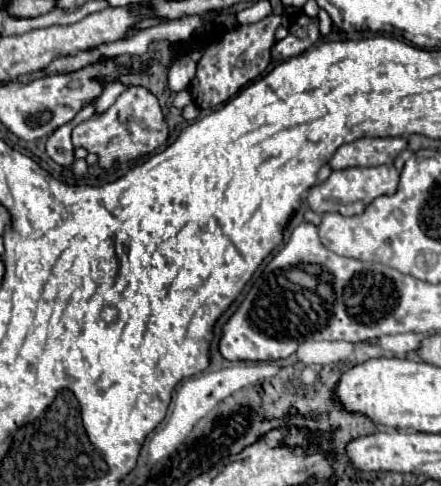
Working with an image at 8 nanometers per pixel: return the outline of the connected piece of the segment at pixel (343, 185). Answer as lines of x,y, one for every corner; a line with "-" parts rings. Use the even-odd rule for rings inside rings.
373,166
373,168
349,168
349,170
339,170
331,172
329,180
325,184
317,184
309,190
307,202
309,208
317,214
327,214
327,212
337,212
343,216
355,216
363,214
367,206
379,198
379,196
391,196
397,192
399,186
399,172
395,166

